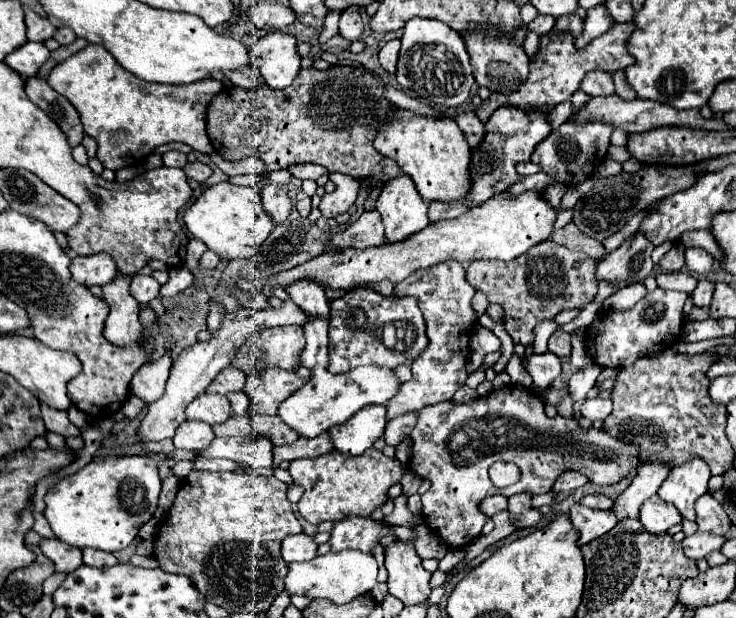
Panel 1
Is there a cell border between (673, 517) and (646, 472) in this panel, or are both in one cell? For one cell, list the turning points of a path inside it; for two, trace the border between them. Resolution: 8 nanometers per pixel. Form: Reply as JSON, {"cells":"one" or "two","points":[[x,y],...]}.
{"cells":"two","points":[[638,520],[641,505],[643,505],[643,503],[647,501],[647,499],[650,499],[651,497],[653,497],[653,495],[657,494]]}

